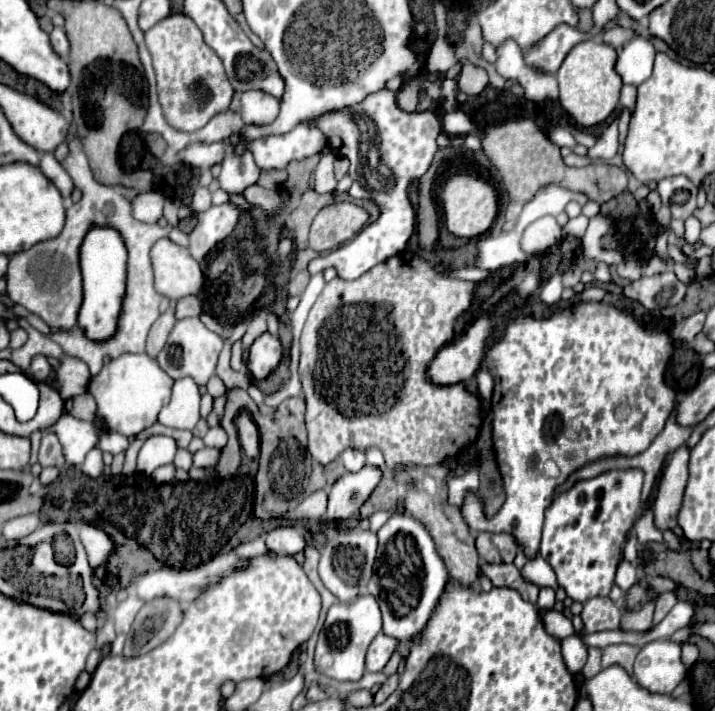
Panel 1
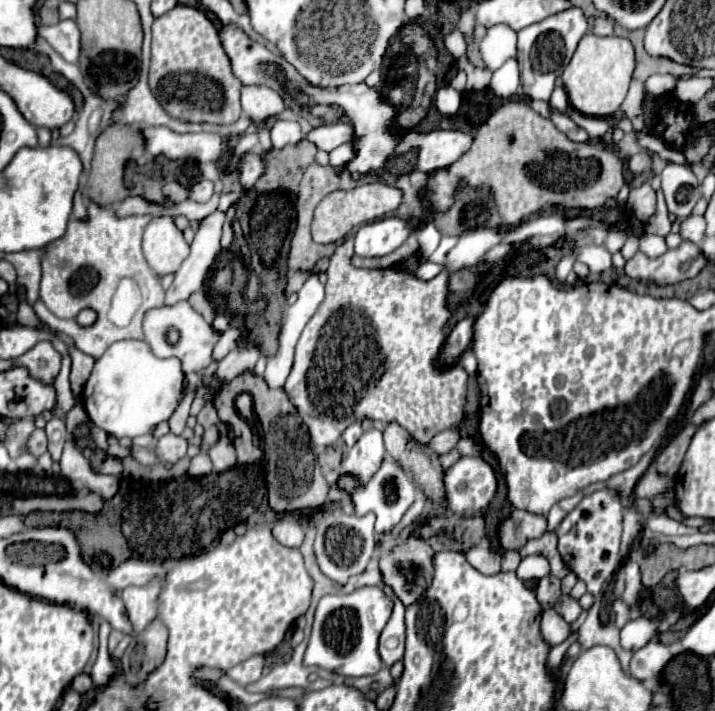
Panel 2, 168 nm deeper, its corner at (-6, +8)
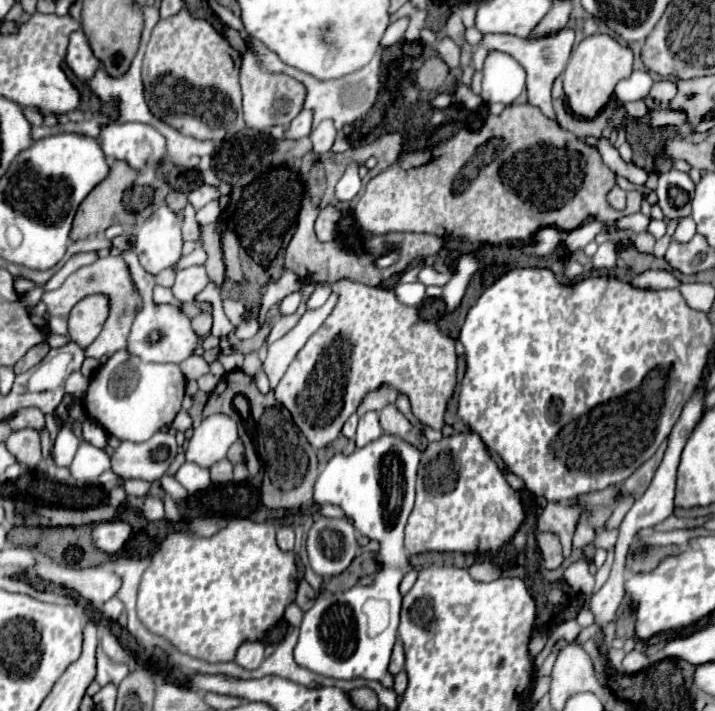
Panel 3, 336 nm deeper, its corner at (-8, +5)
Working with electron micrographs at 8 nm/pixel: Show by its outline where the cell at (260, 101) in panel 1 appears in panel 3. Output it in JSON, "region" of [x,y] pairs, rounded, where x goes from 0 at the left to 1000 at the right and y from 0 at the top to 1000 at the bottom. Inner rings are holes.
{"region":[[[344,73],[338,79],[338,96],[336,96],[336,121],[341,132],[341,169],[350,180],[372,183],[380,177],[400,177],[420,155],[425,143],[425,121],[414,113],[397,107],[397,104],[378,104],[358,87],[355,76]]]}

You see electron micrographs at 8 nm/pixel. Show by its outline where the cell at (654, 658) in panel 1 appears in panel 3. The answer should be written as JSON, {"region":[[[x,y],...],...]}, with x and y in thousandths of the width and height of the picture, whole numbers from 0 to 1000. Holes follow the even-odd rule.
{"region":[[[892,914],[878,917],[878,920],[876,920],[876,925],[873,925],[873,931],[870,931],[870,937],[873,937],[873,945],[876,945],[876,948],[890,948],[890,945],[895,945],[895,942],[906,940],[909,934],[912,934],[912,931],[909,931],[906,920],[892,917]]]}

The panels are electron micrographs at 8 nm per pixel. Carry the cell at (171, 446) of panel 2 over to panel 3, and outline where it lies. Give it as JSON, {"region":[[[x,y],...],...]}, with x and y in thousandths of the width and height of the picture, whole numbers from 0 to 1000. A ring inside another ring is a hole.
{"region":[[[218,608],[204,622],[171,622],[157,639],[157,661],[168,672],[221,675],[249,639],[241,608]]]}

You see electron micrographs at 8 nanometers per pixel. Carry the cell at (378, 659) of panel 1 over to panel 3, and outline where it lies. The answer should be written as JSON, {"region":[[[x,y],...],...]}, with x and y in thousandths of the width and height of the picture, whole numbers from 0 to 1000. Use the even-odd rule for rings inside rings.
{"region":[[[554,900],[551,914],[548,914],[548,928],[545,928],[545,948],[557,948],[565,940],[565,911],[559,909],[559,900]]]}

